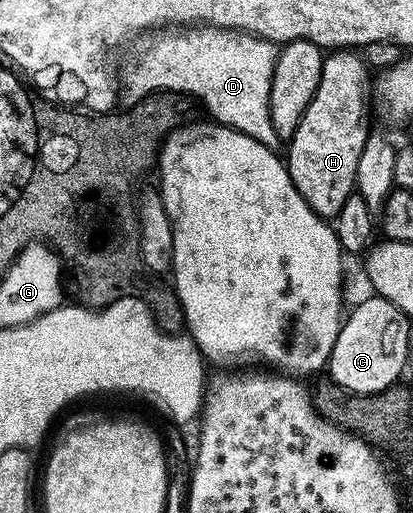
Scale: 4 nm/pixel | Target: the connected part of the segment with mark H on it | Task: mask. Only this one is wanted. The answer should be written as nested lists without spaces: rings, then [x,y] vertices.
[[[353,48],[325,54],[320,87],[304,111],[294,136],[289,138],[290,154],[285,154],[286,170],[300,195],[316,215],[332,219],[344,207],[344,199],[355,192],[360,155],[368,136],[366,100],[372,97],[372,72]]]

